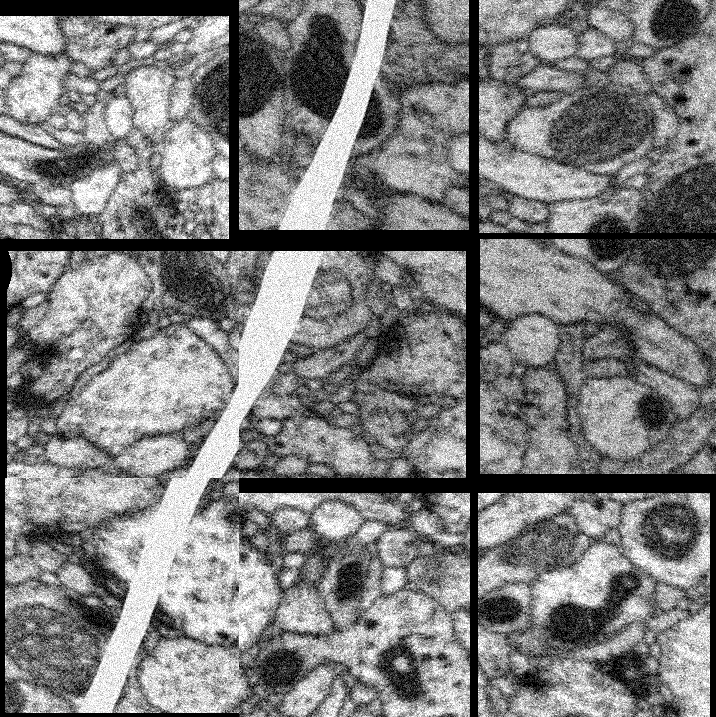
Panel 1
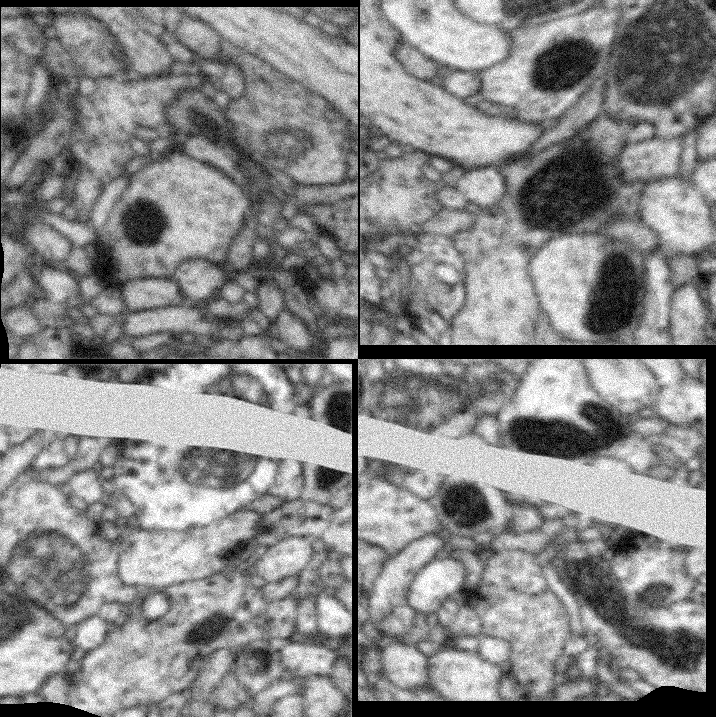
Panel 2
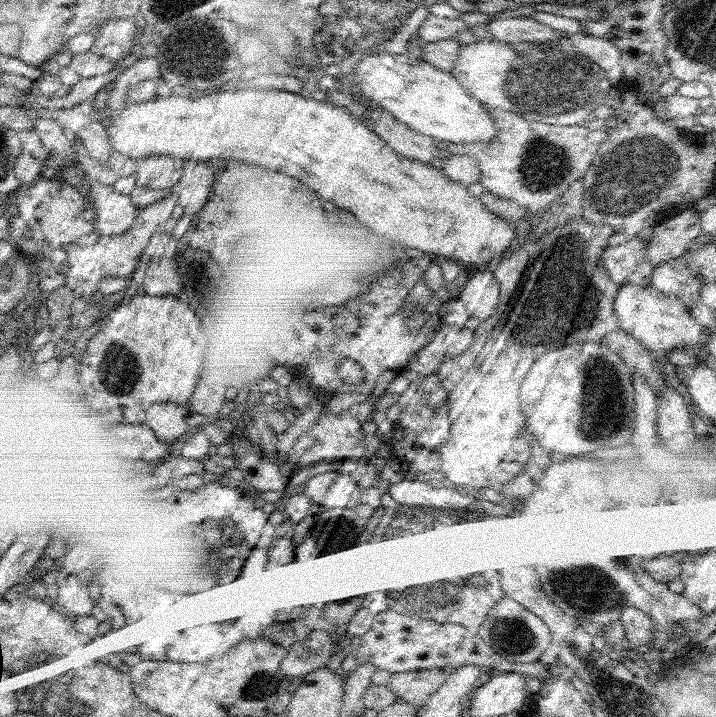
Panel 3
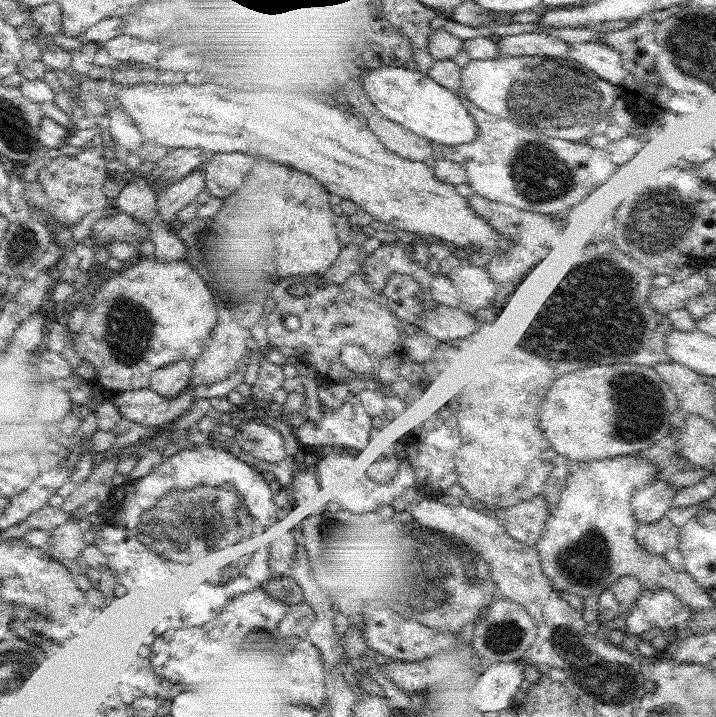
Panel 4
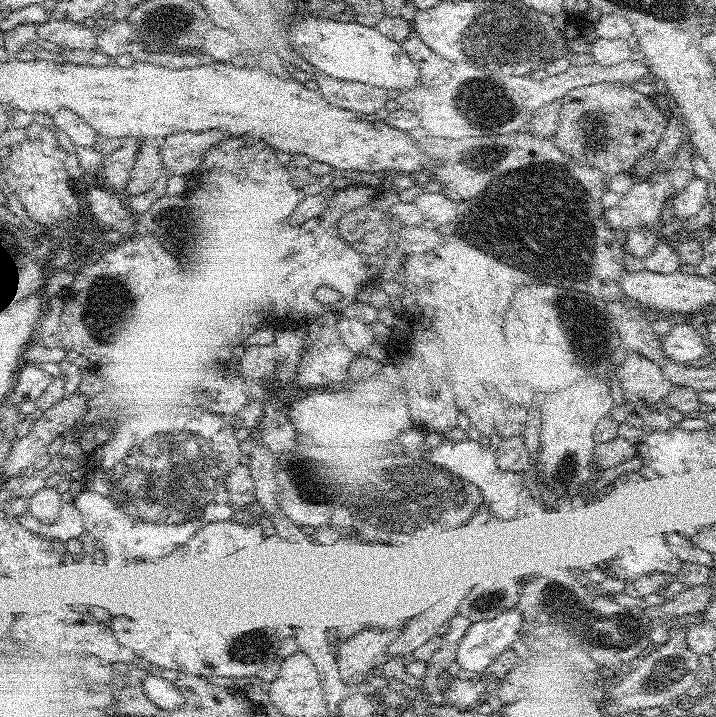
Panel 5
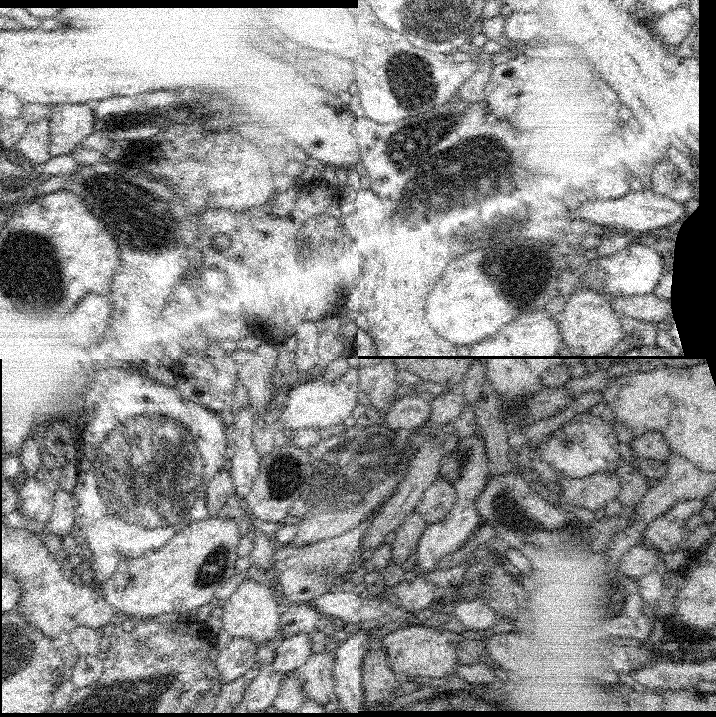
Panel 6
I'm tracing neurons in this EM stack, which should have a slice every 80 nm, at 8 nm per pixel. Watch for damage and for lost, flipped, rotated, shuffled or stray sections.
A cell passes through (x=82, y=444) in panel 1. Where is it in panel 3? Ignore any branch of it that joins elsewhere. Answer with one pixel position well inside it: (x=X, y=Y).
(x=140, y=442)

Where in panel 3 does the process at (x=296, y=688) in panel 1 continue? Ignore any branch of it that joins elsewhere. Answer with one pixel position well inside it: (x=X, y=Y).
(x=317, y=703)

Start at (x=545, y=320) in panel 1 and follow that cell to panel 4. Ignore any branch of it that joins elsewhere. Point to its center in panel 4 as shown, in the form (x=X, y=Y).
(x=474, y=285)

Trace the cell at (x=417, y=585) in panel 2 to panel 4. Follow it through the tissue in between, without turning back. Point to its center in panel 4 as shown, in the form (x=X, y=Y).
(x=495, y=690)

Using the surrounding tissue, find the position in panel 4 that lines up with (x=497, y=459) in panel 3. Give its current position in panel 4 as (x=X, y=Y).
(x=514, y=469)

